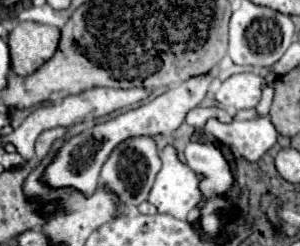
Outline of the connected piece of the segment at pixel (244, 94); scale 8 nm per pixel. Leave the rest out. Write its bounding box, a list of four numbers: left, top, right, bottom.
[215,72,263,110]

